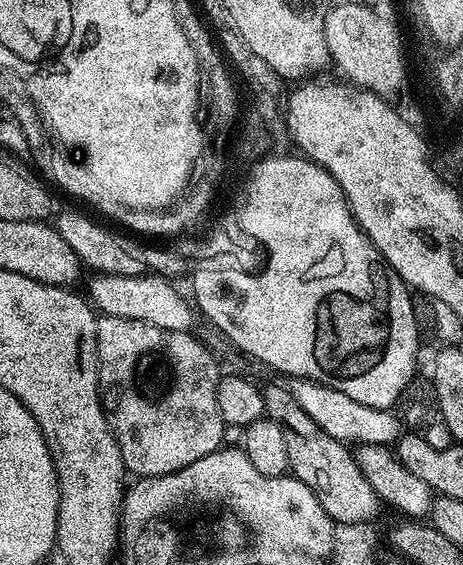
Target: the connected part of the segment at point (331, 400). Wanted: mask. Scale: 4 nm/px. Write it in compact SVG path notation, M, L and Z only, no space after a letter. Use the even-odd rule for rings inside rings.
M293 376L287 381L289 394L318 422L330 438L342 440L349 446L363 446L365 444L393 445L402 435L402 420L395 411L374 406L362 406L362 402L354 402L350 394L342 394L342 390L334 390L330 386L320 384L317 380L307 380L301 376Z

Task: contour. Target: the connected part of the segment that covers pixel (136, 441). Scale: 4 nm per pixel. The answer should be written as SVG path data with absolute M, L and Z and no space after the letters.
M101 315L96 321L96 349L100 359L100 399L104 405L104 412L108 415L108 425L111 426L114 438L118 442L122 462L131 475L133 472L133 477L165 476L182 466L190 466L190 462L198 462L198 458L206 458L206 454L215 452L225 443L226 425L222 418L222 410L219 409L219 386L222 371L220 372L219 366L216 365L217 357L212 349L207 348L197 336L193 336L191 332L162 330L158 326L147 324L141 320L127 320L117 316Z

